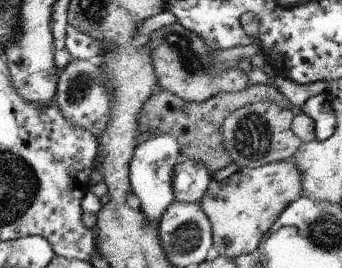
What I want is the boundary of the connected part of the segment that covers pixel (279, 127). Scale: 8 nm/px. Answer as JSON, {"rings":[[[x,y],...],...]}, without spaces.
{"rings":[[[258,102],[241,107],[222,124],[223,143],[231,162],[240,168],[257,168],[292,159],[303,141],[292,131],[294,115],[274,102]]]}

